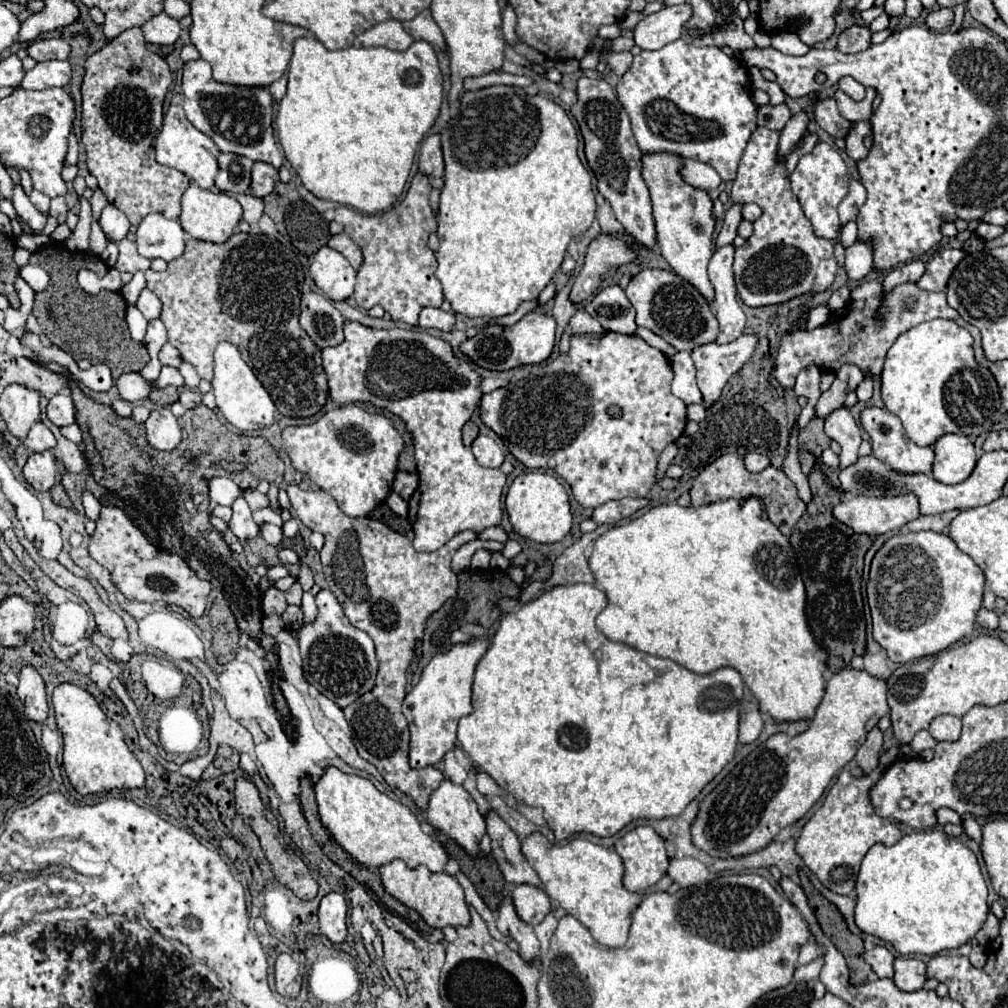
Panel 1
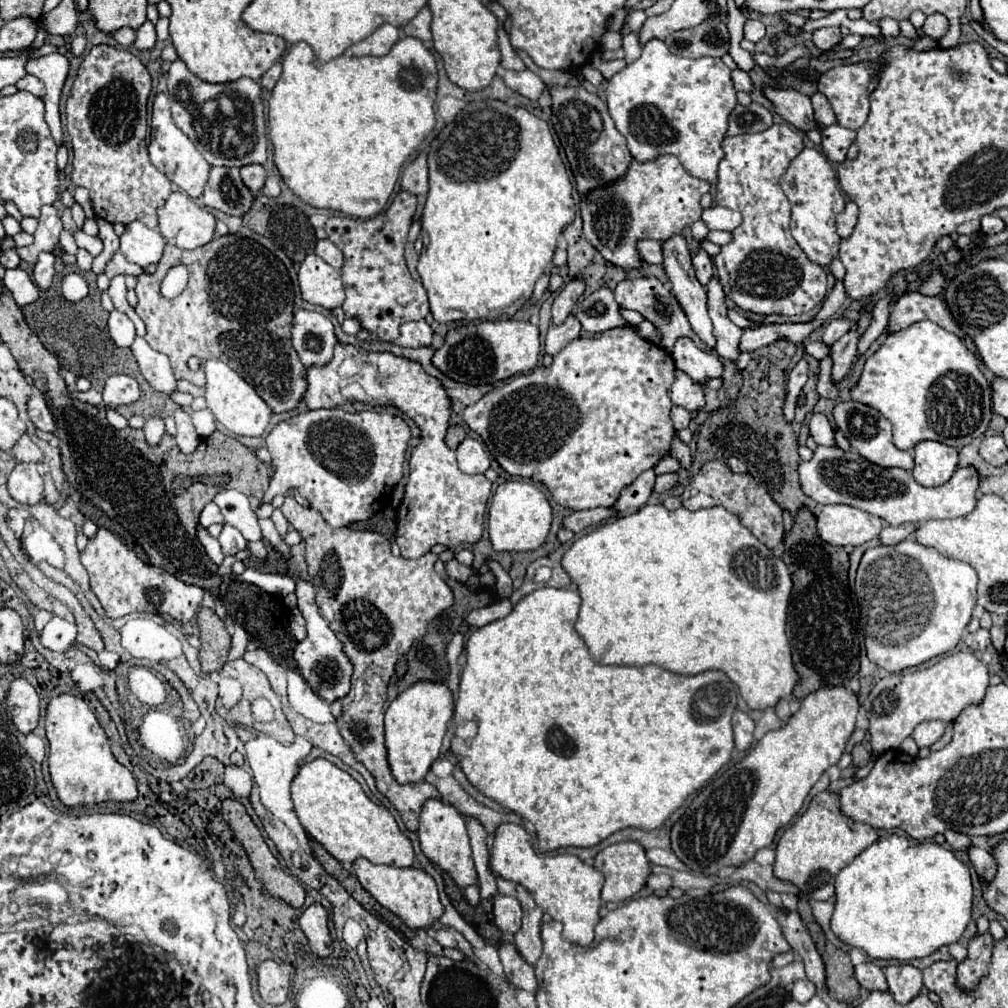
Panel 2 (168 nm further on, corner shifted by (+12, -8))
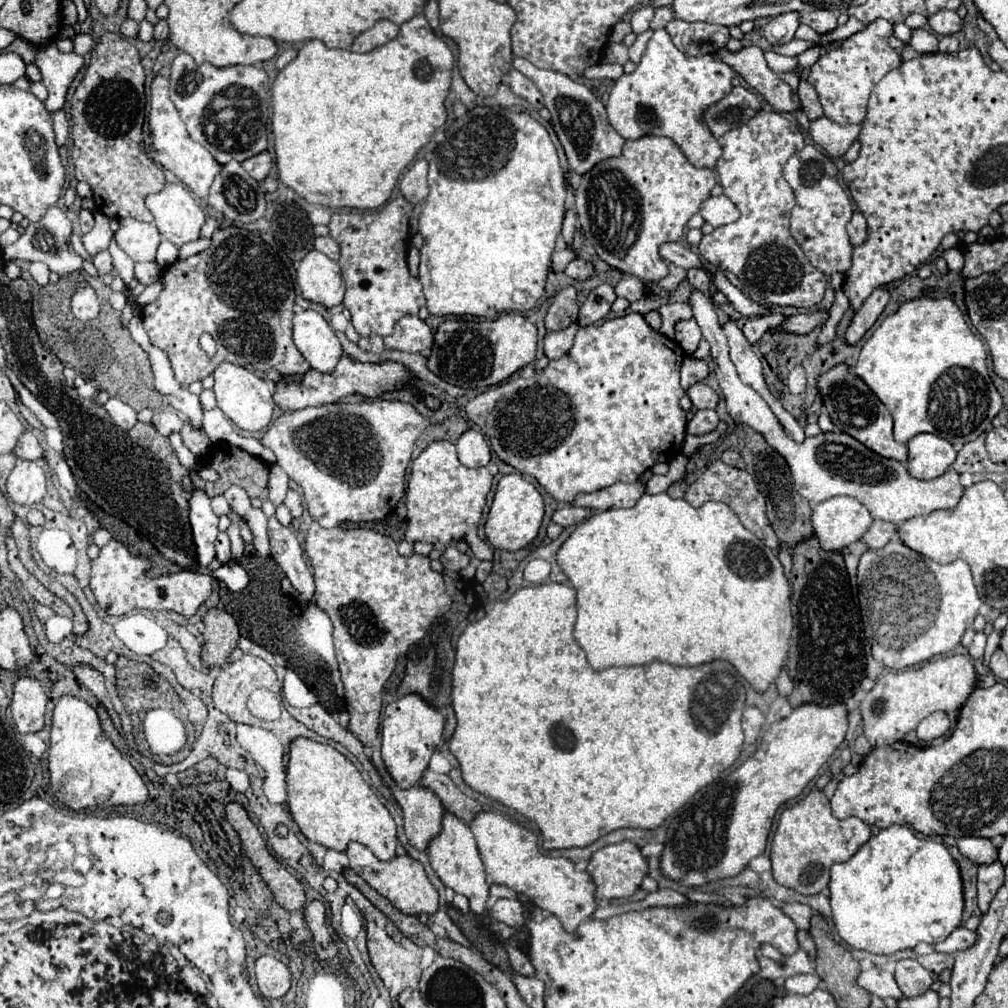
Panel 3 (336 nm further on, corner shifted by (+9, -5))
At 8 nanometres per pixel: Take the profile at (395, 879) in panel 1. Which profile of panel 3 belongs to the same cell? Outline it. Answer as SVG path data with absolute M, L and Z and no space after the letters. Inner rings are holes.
M351 842L347 852L351 860L351 868L371 886L375 888L381 896L385 896L395 908L399 908L403 914L419 916L419 914L435 914L437 912L437 890L429 882L423 864L419 860L413 860L411 856L397 856L395 860L389 862L379 862L373 852L357 842Z

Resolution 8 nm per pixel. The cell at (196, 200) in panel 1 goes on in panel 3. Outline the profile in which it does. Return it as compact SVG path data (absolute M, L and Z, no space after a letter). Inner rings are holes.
M165 184L161 192L147 196L145 204L151 210L161 236L171 244L179 248L199 240L199 232L207 218L185 184Z

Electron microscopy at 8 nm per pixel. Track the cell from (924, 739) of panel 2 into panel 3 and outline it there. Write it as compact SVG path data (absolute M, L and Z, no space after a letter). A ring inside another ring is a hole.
M935 712L935 714L929 714L927 718L921 720L921 724L917 726L917 736L925 742L931 742L939 736L945 734L945 730L949 728L949 718L945 712Z

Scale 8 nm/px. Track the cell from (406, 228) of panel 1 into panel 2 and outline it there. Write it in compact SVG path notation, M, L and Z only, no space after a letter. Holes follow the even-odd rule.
M400 191L392 205L370 219L352 219L332 215L326 221L324 231L328 239L344 253L342 283L346 287L346 301L342 305L346 317L358 319L364 329L374 333L382 341L396 341L398 327L406 321L420 321L430 313L428 295L420 281L410 277L404 261L404 245L408 229L416 211L416 197Z

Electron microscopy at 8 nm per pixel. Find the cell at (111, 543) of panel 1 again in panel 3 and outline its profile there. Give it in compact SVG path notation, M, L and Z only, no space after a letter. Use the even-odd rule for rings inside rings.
M111 540L101 548L99 558L91 562L91 590L97 598L97 604L111 616L123 616L131 610L173 610L187 618L195 616L199 606L211 596L213 578L203 572L177 572L171 576L151 578L147 572L151 562L145 556L135 556L117 540Z

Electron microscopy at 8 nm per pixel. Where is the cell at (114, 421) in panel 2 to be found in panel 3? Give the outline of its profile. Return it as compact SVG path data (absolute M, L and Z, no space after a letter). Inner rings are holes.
M109 398L103 408L111 414L115 424L121 426L123 430L131 430L137 424L137 414L133 412L133 408L127 406L125 402L121 402L119 398Z

